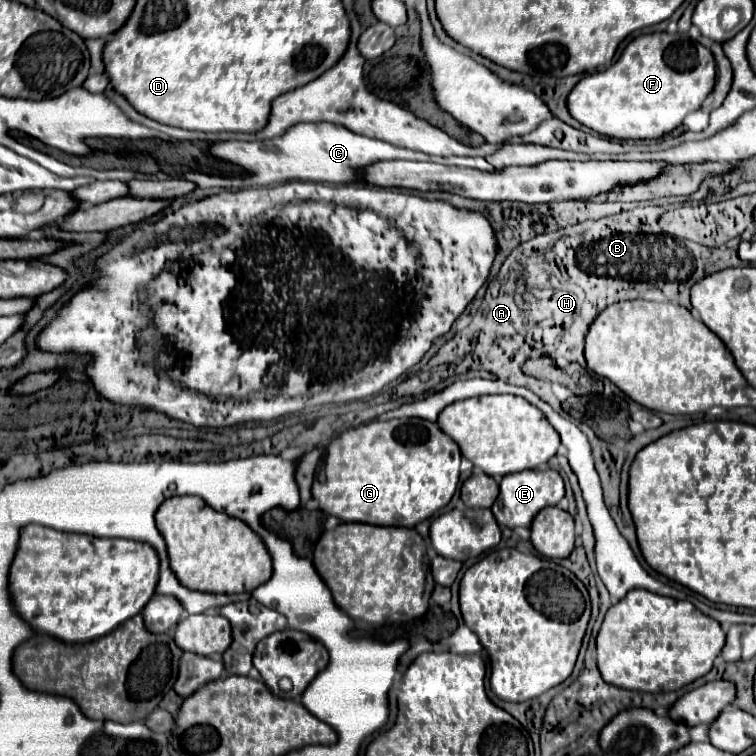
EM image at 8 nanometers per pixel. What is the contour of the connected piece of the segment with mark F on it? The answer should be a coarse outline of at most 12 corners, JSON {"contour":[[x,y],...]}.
{"contour":[[641,34],[569,94],[611,138],[651,140],[715,88],[685,34]]}

